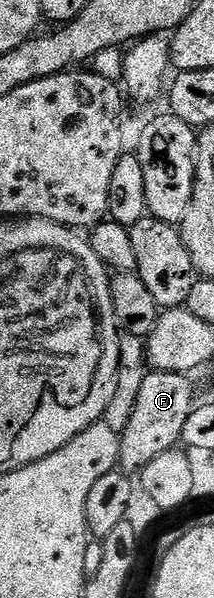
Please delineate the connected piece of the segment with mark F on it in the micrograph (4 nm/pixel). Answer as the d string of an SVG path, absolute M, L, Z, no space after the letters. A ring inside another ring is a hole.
M152 370L142 380L142 389L138 392L138 400L134 400L134 412L130 412L130 422L119 434L120 461L119 465L125 471L139 472L144 469L154 456L162 456L162 452L177 449L181 445L182 428L186 428L186 420L190 416L194 399L192 399L192 381L187 374L175 374L165 370Z

